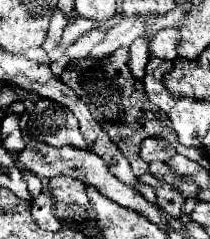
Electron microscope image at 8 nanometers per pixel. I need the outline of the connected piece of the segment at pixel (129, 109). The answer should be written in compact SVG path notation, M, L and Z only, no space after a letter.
M121 47L109 59L95 61L87 69L79 69L79 73L69 73L71 75L69 87L75 91L75 95L81 101L85 101L85 105L91 111L91 115L109 133L111 141L117 143L117 147L127 157L127 161L133 167L133 171L139 177L139 181L143 181L145 185L153 187L153 191L159 197L159 207L169 217L181 217L181 213L183 213L181 207L185 205L185 197L177 195L177 191L171 189L171 185L167 185L165 181L153 177L151 171L149 171L149 163L145 163L139 157L139 149L141 149L141 141L143 139L147 139L151 135L161 135L165 127L167 129L173 129L173 127L169 127L169 117L165 115L165 111L161 111L159 107L153 107L153 103L149 103L149 97L145 95L143 83L133 77L133 73L131 73L127 63L129 63L129 49Z

